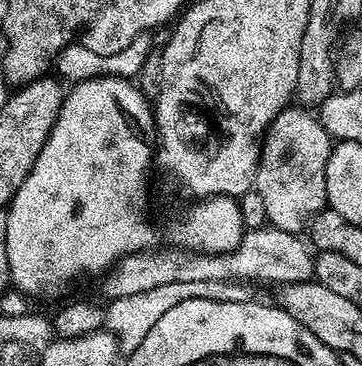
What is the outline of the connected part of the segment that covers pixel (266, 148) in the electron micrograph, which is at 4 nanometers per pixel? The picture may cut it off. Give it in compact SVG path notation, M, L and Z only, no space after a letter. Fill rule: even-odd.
M302 108L283 110L268 125L260 147L260 162L256 165L254 189L260 193L262 201L266 204L266 216L271 225L291 234L300 234L303 231L303 226L305 229L312 219L325 209L328 201L326 196L326 160L330 156L333 145L333 139L324 130L324 125L320 122L319 117Z

